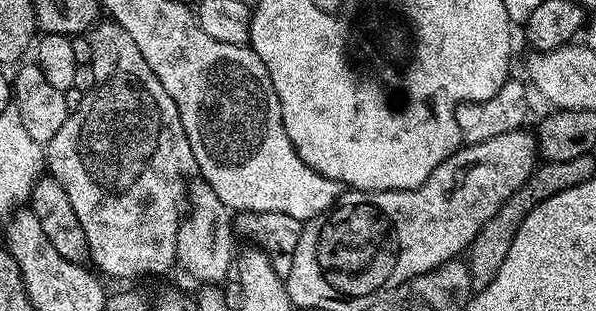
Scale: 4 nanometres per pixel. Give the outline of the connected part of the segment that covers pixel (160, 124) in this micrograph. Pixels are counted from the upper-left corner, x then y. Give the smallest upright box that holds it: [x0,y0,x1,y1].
[46,45,197,278]

